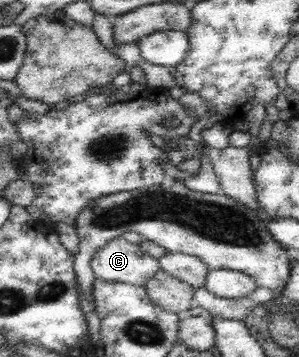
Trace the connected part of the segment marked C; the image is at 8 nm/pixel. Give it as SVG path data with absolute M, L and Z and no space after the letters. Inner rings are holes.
M123 236L114 237L91 257L90 268L101 281L145 286L161 269L159 259L133 244Z

